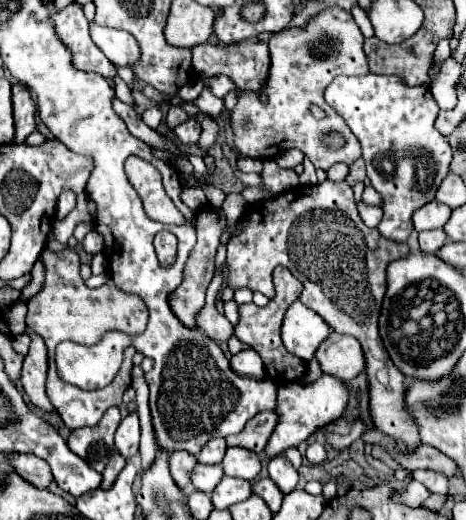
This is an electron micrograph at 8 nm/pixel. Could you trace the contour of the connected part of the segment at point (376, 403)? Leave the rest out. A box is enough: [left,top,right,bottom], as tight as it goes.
[227,181,419,451]

